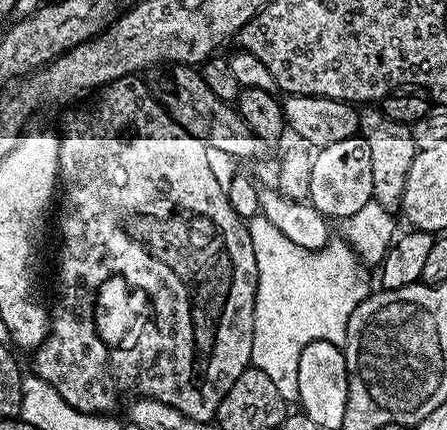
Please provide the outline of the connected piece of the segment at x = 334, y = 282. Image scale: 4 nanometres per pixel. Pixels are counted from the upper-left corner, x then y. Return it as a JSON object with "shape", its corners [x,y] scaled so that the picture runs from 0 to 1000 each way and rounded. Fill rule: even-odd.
{"shape":[[[586,495],[553,509],[550,523],[577,614],[562,849],[595,865],[613,902],[622,902],[622,912],[631,912],[635,928],[644,930],[667,902],[667,837],[676,814],[696,793],[767,798],[792,716],[814,702],[828,681],[823,628],[805,612],[803,595],[770,563],[736,558],[716,581],[687,581],[658,567],[655,558],[644,558]]]}

